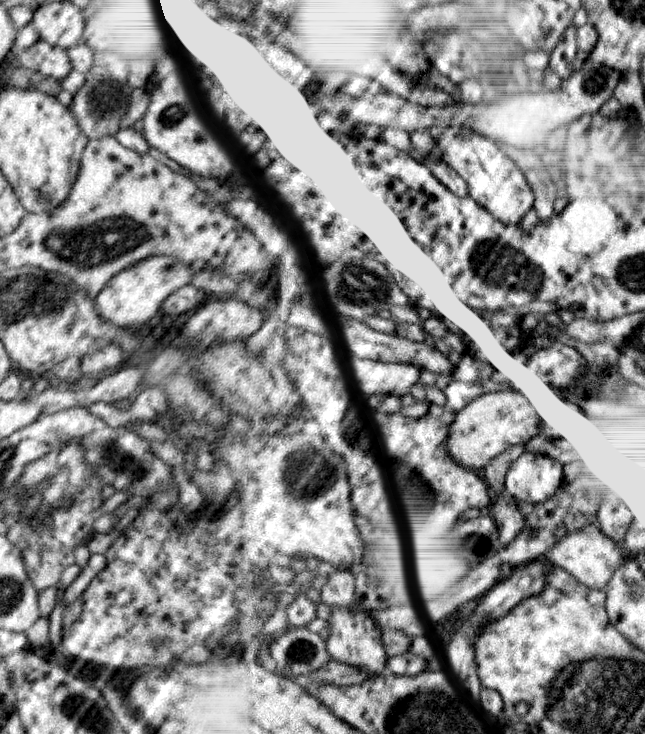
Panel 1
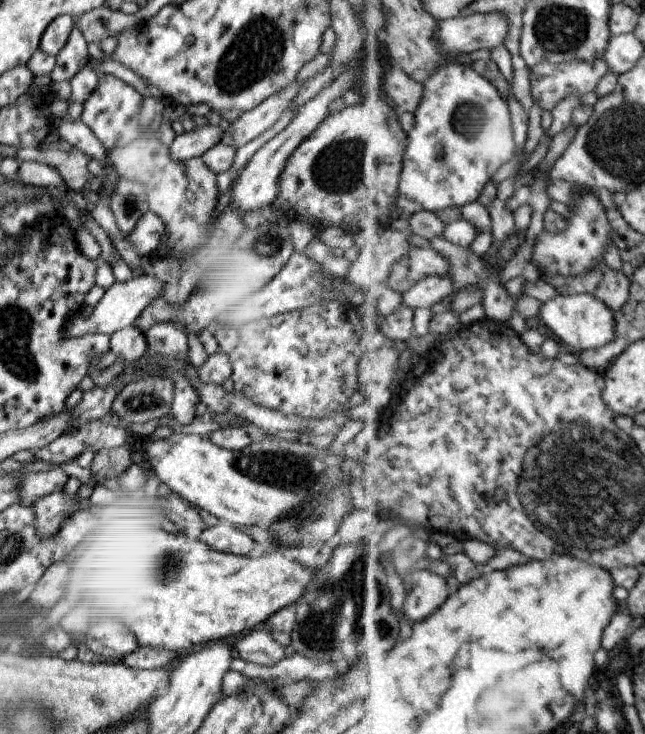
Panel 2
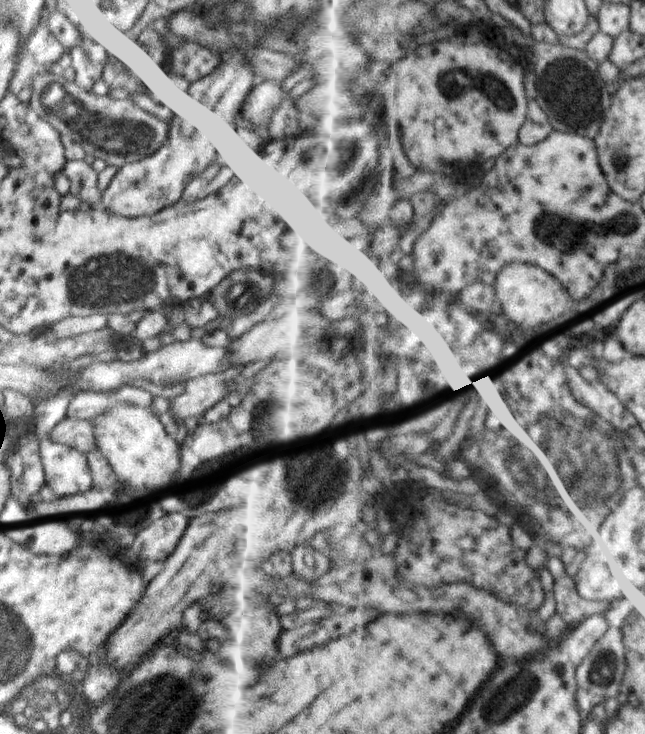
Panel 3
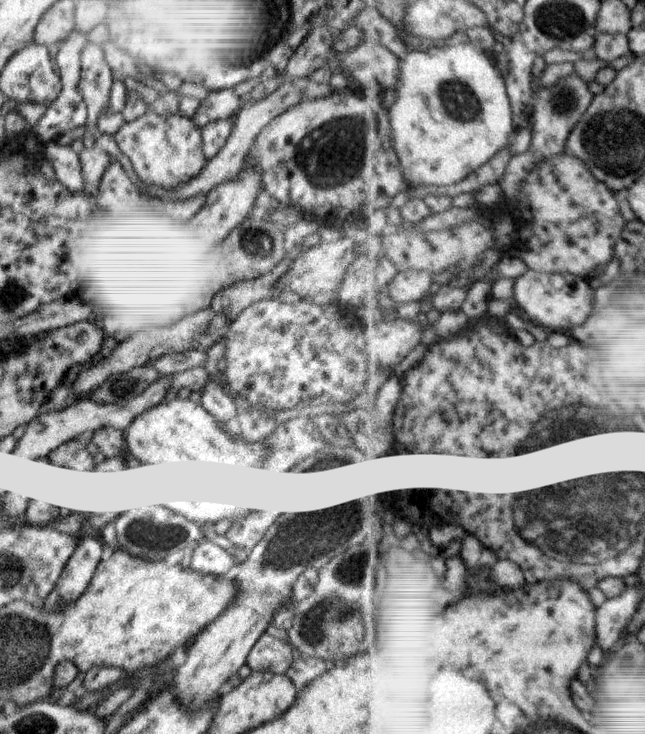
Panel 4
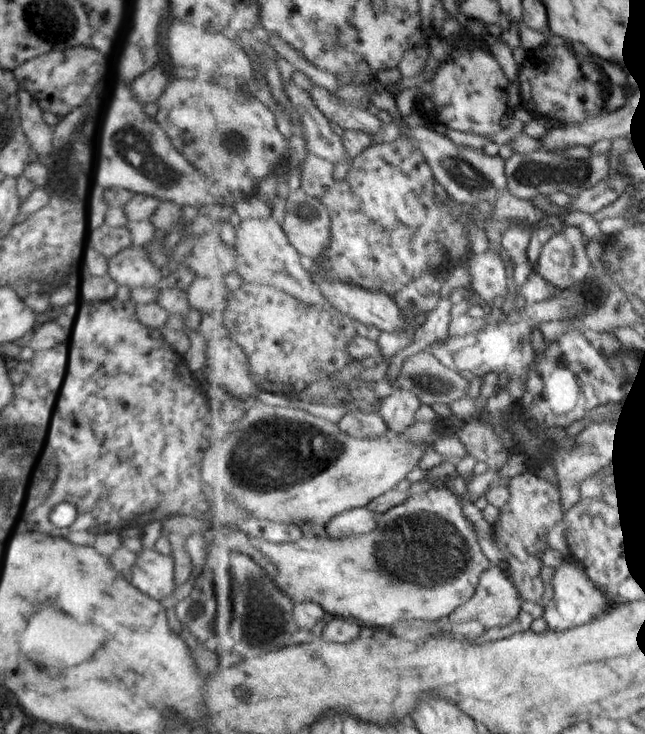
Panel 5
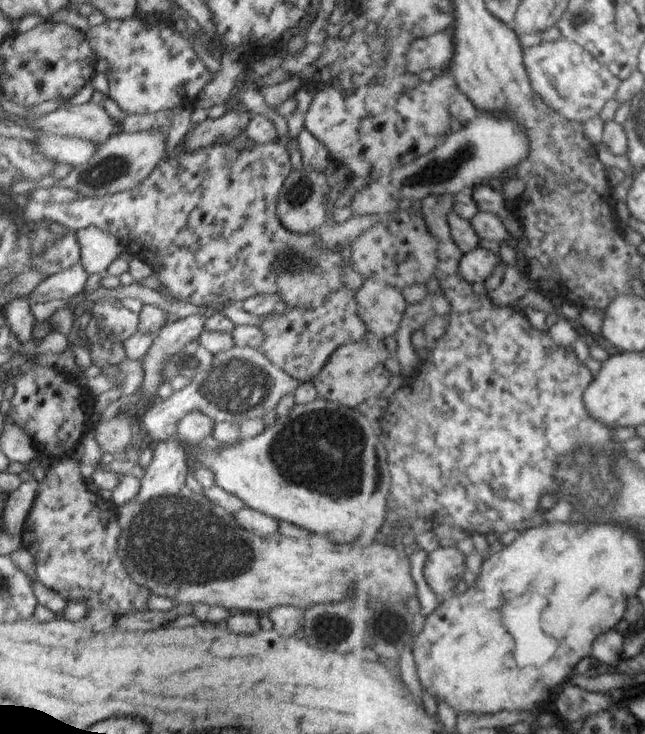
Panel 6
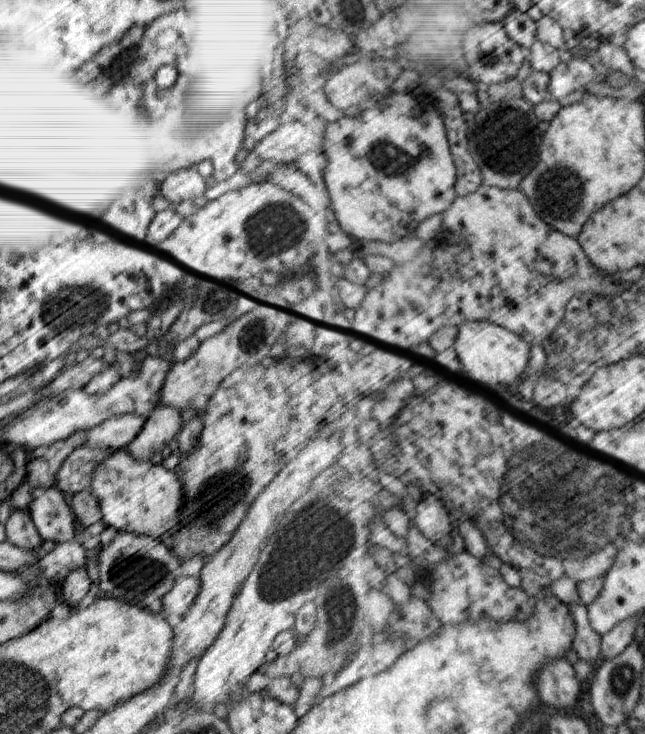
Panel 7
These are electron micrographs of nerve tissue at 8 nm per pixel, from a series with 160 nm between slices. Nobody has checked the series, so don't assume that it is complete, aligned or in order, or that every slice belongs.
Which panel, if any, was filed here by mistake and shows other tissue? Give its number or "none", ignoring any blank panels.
none

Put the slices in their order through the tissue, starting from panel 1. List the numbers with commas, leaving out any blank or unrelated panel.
1, 3, 7, 4, 2, 5, 6

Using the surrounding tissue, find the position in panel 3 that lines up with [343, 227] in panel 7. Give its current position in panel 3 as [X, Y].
[410, 164]

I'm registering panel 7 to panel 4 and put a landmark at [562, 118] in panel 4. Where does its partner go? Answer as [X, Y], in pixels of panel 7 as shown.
[509, 164]

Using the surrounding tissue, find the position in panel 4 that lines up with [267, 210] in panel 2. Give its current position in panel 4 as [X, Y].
[267, 196]

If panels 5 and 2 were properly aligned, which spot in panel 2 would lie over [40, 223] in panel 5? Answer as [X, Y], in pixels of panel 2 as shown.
[567, 234]

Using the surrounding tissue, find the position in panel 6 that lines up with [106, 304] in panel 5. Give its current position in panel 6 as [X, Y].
[488, 306]

